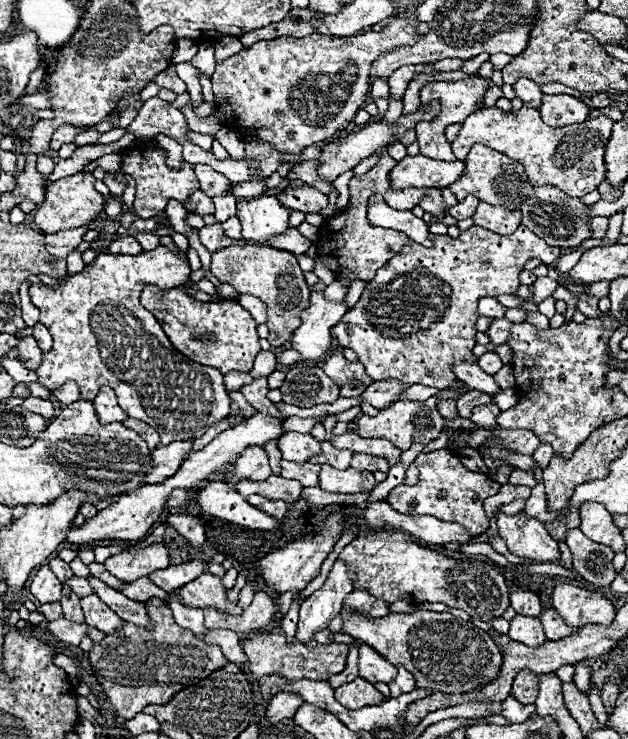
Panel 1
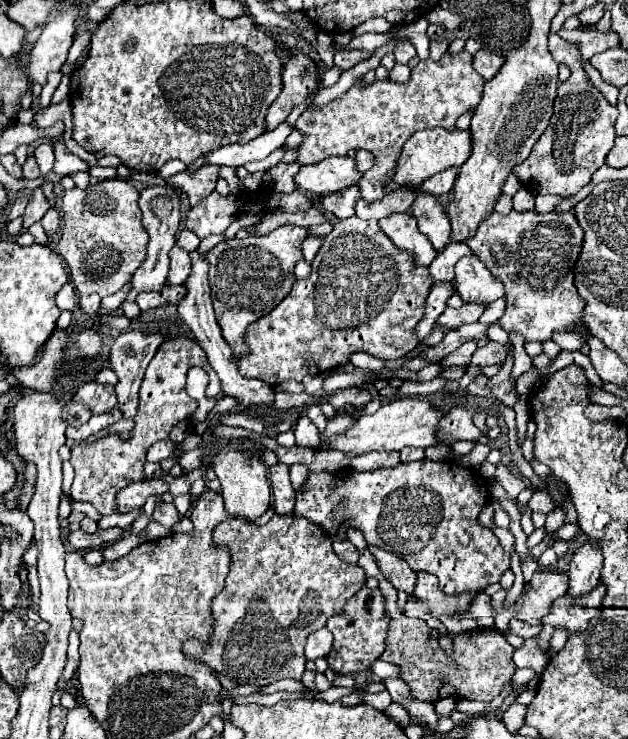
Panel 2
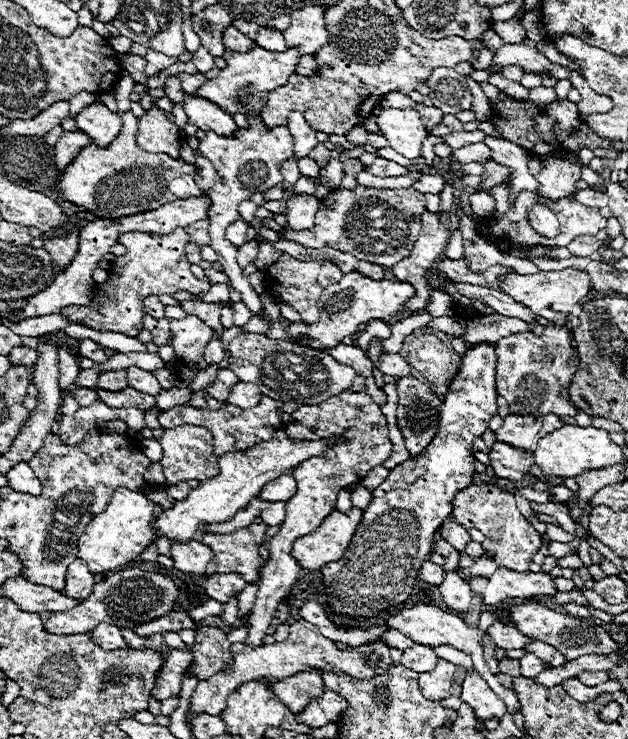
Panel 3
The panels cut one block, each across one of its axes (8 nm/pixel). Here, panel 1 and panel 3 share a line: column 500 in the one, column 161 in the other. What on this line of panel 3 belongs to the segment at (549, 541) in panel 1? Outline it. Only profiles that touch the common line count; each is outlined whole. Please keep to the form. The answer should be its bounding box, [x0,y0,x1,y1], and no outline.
[152,430,344,542]

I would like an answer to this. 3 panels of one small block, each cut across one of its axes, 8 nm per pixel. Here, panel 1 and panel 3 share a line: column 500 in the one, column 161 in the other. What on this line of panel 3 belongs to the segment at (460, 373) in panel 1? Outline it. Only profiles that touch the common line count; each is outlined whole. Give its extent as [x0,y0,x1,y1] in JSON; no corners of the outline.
[126,368,162,396]

